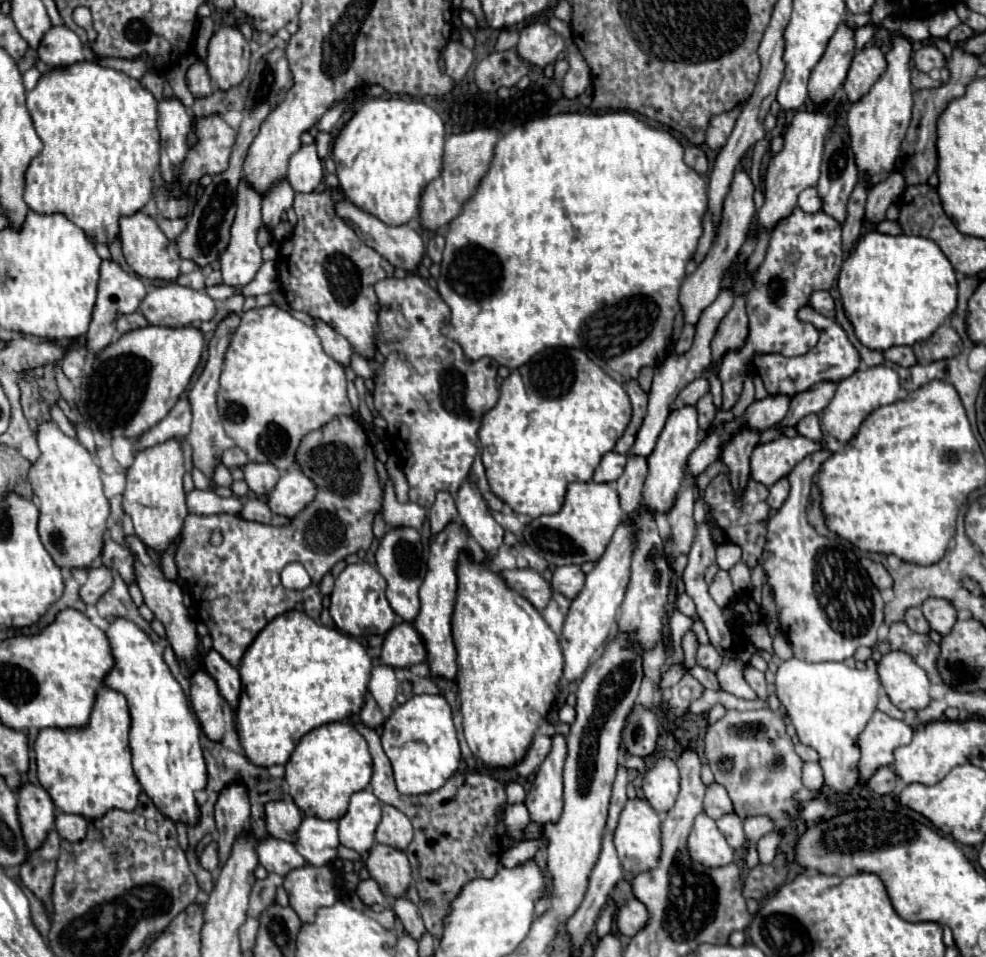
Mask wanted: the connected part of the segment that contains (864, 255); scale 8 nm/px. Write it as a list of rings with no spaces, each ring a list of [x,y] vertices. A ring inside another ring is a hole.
[[[881,232],[861,236],[851,256],[845,260],[837,284],[845,314],[851,320],[857,338],[871,350],[885,352],[891,346],[913,346],[919,340],[927,340],[957,308],[955,270],[941,248],[923,236],[887,236]]]

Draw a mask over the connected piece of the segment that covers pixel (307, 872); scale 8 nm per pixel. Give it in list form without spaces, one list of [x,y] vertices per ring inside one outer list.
[[[311,864],[291,870],[285,876],[283,888],[289,896],[291,908],[305,924],[315,920],[319,908],[333,906],[345,894],[339,876],[331,866],[315,868]]]

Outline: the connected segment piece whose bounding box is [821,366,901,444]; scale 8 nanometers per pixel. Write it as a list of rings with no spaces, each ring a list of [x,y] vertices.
[[[873,366],[873,368],[865,368],[865,370],[857,370],[853,372],[849,378],[841,380],[837,384],[837,392],[833,396],[833,400],[829,402],[829,406],[823,410],[823,416],[821,416],[821,428],[835,436],[839,442],[849,442],[857,432],[859,432],[859,426],[861,422],[873,412],[877,410],[879,406],[885,406],[885,404],[893,404],[899,400],[899,390],[901,390],[901,384],[899,384],[899,376],[893,368],[889,366]]]

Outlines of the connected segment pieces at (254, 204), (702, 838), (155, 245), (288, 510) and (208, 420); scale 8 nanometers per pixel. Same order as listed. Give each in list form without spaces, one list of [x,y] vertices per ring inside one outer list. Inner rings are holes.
[[[245,180],[239,184],[237,190],[237,214],[231,224],[231,242],[227,250],[223,252],[221,258],[221,276],[223,284],[231,288],[241,288],[253,280],[257,274],[259,266],[263,264],[261,260],[261,248],[257,246],[257,232],[261,228],[261,194],[257,194]]]
[[[699,814],[695,818],[689,836],[689,852],[695,862],[707,868],[719,868],[733,862],[733,848],[719,832],[715,820],[709,818],[707,814]]]
[[[137,212],[133,216],[125,216],[119,220],[121,226],[121,244],[123,244],[123,254],[127,264],[141,276],[141,278],[149,278],[149,280],[167,280],[167,282],[175,282],[179,276],[179,266],[181,266],[181,256],[177,252],[177,246],[173,246],[165,234],[161,232],[161,228],[157,226],[157,222],[147,216],[145,212]]]
[[[289,470],[281,476],[267,502],[275,514],[293,518],[303,510],[303,506],[307,506],[307,502],[311,502],[311,498],[315,498],[315,494],[317,486],[311,478],[307,478],[301,470]]]
[[[229,314],[225,320],[221,320],[215,328],[213,338],[209,340],[209,358],[207,364],[201,372],[201,376],[197,378],[197,382],[193,384],[191,392],[189,392],[189,402],[193,408],[193,424],[191,424],[191,432],[187,434],[187,442],[193,448],[193,464],[195,468],[199,468],[207,478],[211,478],[215,464],[221,460],[223,450],[233,448],[235,442],[225,434],[219,414],[217,414],[217,390],[219,390],[219,374],[223,370],[223,360],[225,360],[225,352],[229,346],[229,336],[235,332],[235,328],[239,326],[239,314]]]

